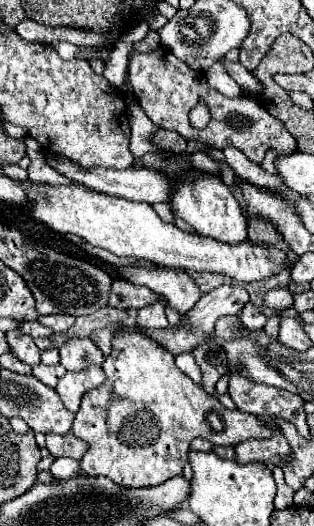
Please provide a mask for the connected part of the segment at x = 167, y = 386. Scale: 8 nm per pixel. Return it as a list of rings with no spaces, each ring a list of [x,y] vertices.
[[[118,322],[118,330],[114,330],[112,342],[114,350],[102,364],[106,372],[106,382],[82,396],[82,404],[76,412],[72,426],[72,434],[90,444],[88,452],[80,460],[80,466],[86,470],[88,476],[106,476],[122,488],[158,486],[168,478],[182,474],[188,446],[198,436],[209,440],[213,445],[236,446],[244,440],[268,438],[272,434],[272,430],[262,426],[256,416],[224,408],[220,400],[214,398],[214,394],[208,394],[202,386],[194,384],[174,364],[174,354],[170,354],[162,344],[152,340],[142,328],[124,326]]]

